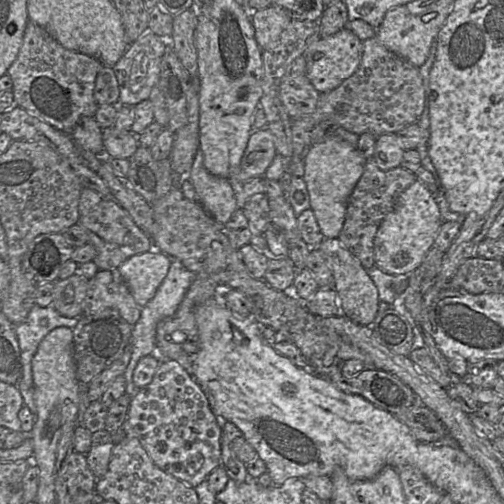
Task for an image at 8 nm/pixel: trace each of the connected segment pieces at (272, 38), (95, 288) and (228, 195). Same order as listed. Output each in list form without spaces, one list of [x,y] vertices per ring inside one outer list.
[[[275,5],[254,13],[252,16],[254,35],[261,51],[277,45],[281,33],[289,25],[291,19],[283,8]]]
[[[117,268],[98,270],[87,281],[83,315],[119,317],[134,326],[140,318],[140,308]]]
[[[200,148],[186,177],[195,188],[197,201],[219,224],[225,225],[237,209],[242,209],[235,196],[237,186],[229,179],[212,175],[207,171]]]

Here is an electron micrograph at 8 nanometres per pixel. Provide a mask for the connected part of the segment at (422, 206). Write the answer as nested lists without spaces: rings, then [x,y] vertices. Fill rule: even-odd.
[[[418,179],[398,197],[394,209],[381,222],[374,238],[375,265],[391,275],[409,275],[423,262],[434,246],[441,224],[436,199]]]

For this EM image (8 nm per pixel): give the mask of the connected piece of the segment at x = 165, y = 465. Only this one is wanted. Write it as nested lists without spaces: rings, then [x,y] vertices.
[[[160,359],[152,381],[131,397],[126,420],[121,429],[136,437],[153,463],[164,472],[195,488],[222,465],[222,421],[213,413],[199,383],[177,361]]]

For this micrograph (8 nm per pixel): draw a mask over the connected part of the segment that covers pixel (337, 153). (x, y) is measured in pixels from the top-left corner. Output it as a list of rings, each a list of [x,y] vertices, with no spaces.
[[[334,135],[323,142],[313,144],[304,159],[304,180],[310,200],[310,209],[326,239],[339,236],[351,193],[363,174],[366,159],[347,141]]]

